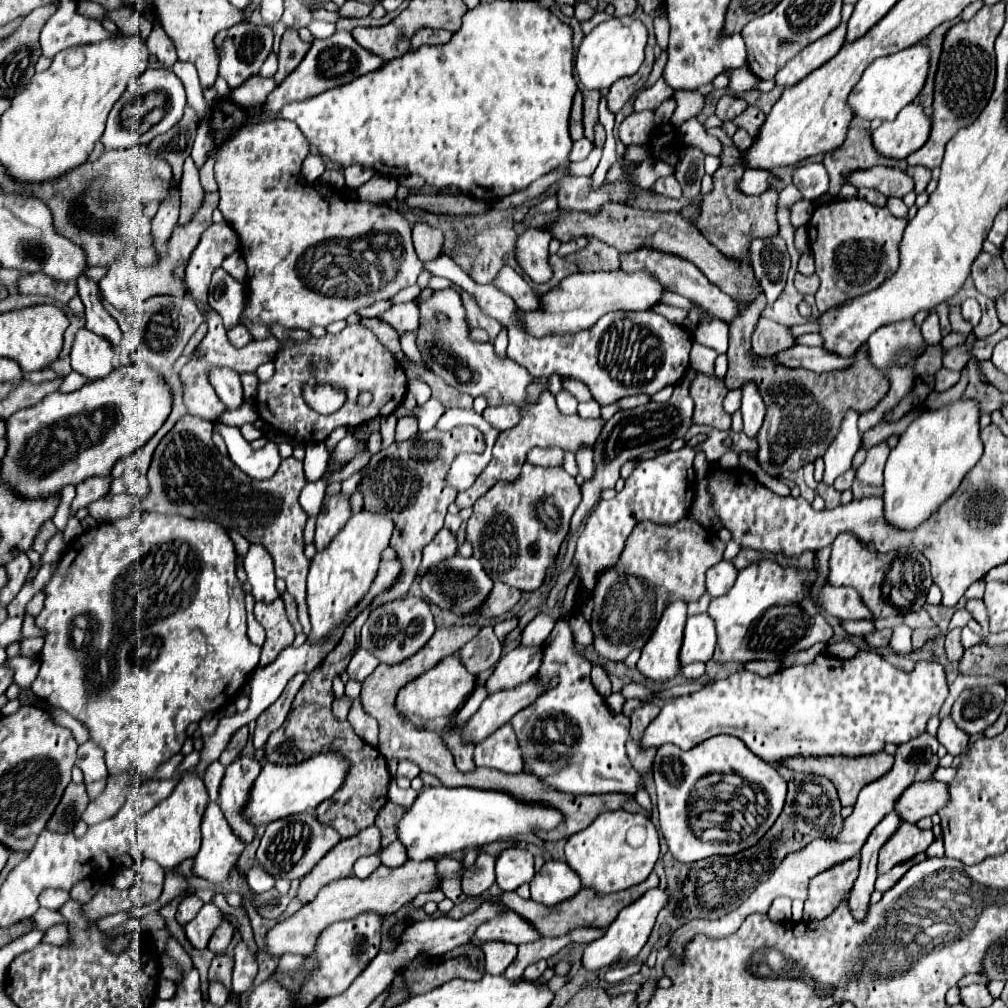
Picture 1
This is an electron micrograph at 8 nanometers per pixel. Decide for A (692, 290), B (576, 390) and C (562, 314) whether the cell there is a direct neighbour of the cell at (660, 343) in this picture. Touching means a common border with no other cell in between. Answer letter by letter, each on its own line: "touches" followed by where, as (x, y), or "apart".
A: apart
B: touches (583, 383)
C: touches (576, 331)

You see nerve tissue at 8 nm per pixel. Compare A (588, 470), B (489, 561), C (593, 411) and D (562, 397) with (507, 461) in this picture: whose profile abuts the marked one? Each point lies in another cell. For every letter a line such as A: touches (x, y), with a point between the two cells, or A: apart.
A: touches (583, 447)
B: touches (498, 481)
C: touches (586, 418)
D: touches (559, 410)

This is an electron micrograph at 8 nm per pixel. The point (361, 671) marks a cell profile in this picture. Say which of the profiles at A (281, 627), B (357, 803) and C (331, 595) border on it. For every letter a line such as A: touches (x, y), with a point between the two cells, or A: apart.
A: apart
B: touches (351, 658)
C: apart

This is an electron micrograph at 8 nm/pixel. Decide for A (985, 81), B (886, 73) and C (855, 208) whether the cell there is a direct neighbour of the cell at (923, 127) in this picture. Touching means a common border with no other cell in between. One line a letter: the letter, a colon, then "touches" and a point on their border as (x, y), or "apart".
A: touches (926, 141)
B: touches (898, 113)
C: apart

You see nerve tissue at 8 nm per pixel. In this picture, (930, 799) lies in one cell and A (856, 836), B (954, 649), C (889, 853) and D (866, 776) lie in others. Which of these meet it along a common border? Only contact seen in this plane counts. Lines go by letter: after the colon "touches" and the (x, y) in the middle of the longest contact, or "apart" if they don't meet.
A: touches (906, 789)
B: apart
C: touches (908, 823)
D: apart

